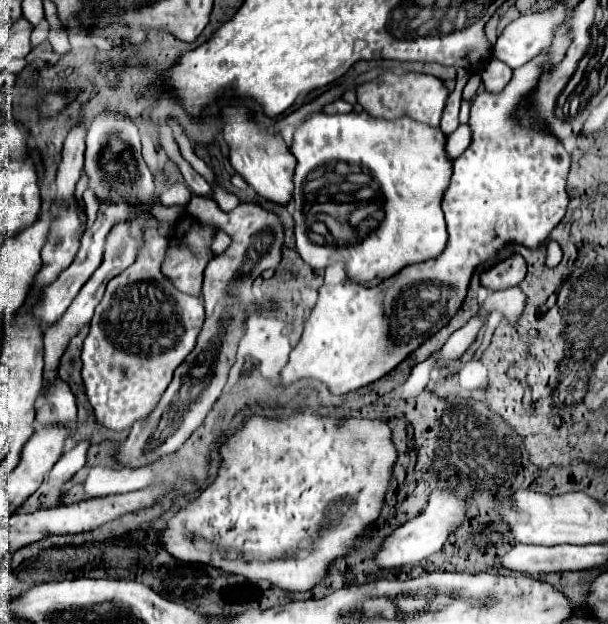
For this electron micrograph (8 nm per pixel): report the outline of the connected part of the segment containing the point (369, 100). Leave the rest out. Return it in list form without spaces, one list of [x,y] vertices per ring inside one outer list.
[[[385,70],[373,82],[359,84],[355,88],[355,94],[357,94],[357,102],[363,106],[363,110],[367,110],[375,118],[393,120],[397,116],[409,114],[413,120],[419,120],[423,124],[437,128],[449,90],[445,88],[445,84],[439,78],[435,78],[431,74],[421,74],[421,72],[395,74],[391,70]]]

